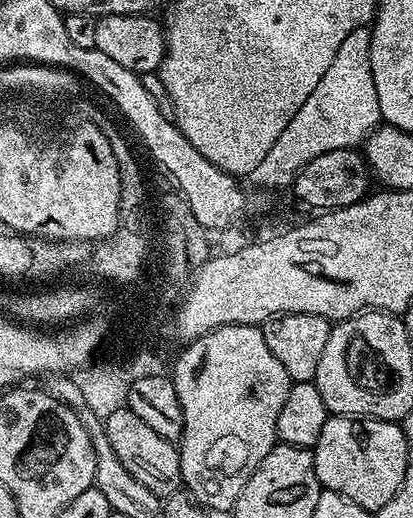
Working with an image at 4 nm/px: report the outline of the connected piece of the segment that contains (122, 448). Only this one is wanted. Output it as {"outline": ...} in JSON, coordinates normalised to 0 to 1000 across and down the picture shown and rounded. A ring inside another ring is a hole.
{"outline":[[[312,788],[293,790],[252,807],[249,834],[266,849],[288,892],[298,894],[308,909],[375,956],[397,963],[441,942],[438,878],[431,861],[416,851],[395,847],[395,840],[385,840],[375,824],[346,817],[346,809],[327,801],[327,793]]]}

